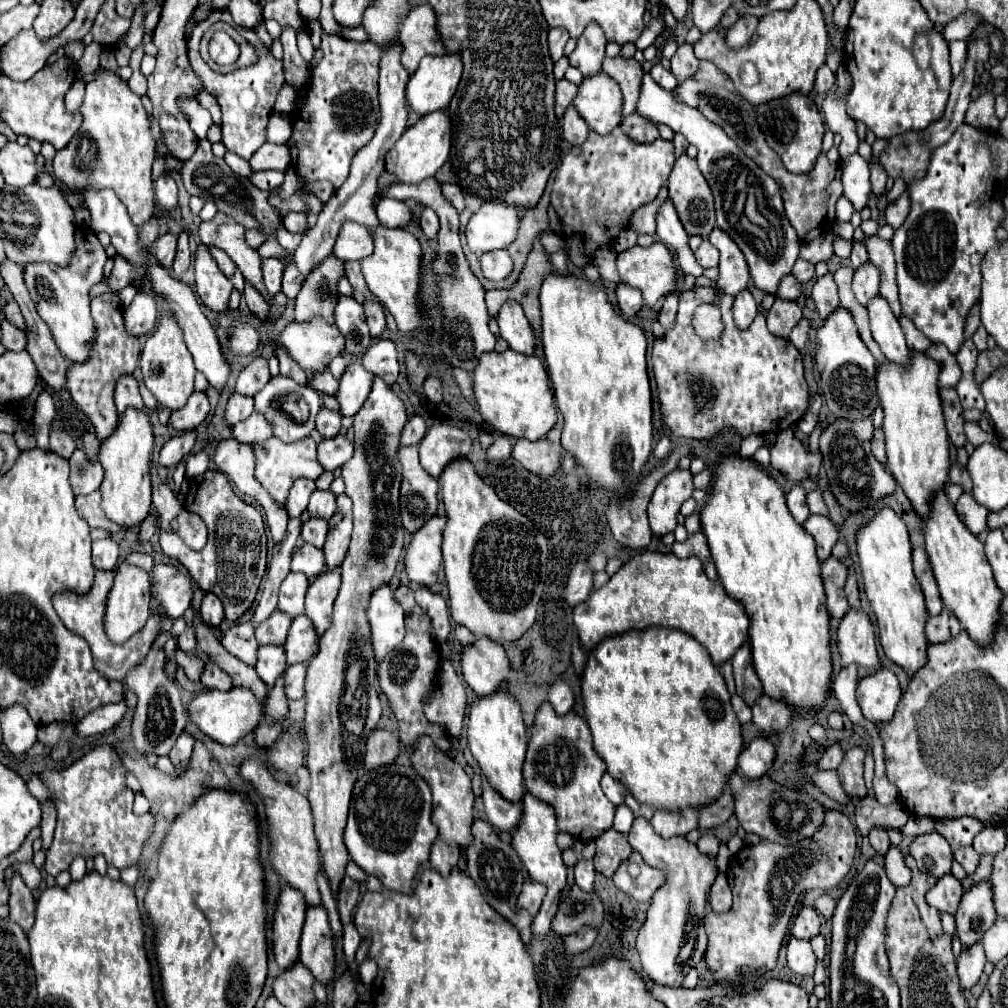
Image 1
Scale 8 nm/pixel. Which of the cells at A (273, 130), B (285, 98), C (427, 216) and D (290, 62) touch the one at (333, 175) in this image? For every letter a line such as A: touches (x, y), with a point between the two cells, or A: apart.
A: touches (291, 130)
B: touches (294, 102)
C: apart
D: touches (307, 79)

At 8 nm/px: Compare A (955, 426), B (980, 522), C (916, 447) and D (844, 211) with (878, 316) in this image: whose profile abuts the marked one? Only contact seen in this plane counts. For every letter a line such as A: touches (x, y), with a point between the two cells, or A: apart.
A: apart
B: apart
C: touches (900, 363)
D: apart

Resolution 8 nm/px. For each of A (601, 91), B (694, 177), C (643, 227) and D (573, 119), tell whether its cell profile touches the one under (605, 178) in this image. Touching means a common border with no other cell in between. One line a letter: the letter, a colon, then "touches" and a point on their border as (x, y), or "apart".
A: touches (605, 133)
B: touches (671, 169)
C: touches (646, 203)
D: touches (582, 142)

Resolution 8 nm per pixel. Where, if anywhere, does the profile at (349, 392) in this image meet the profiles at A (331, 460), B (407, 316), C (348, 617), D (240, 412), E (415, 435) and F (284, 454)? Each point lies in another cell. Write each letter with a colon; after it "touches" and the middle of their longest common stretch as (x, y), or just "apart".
A: apart
B: apart
C: touches (366, 397)
D: apart
E: apart
F: apart

